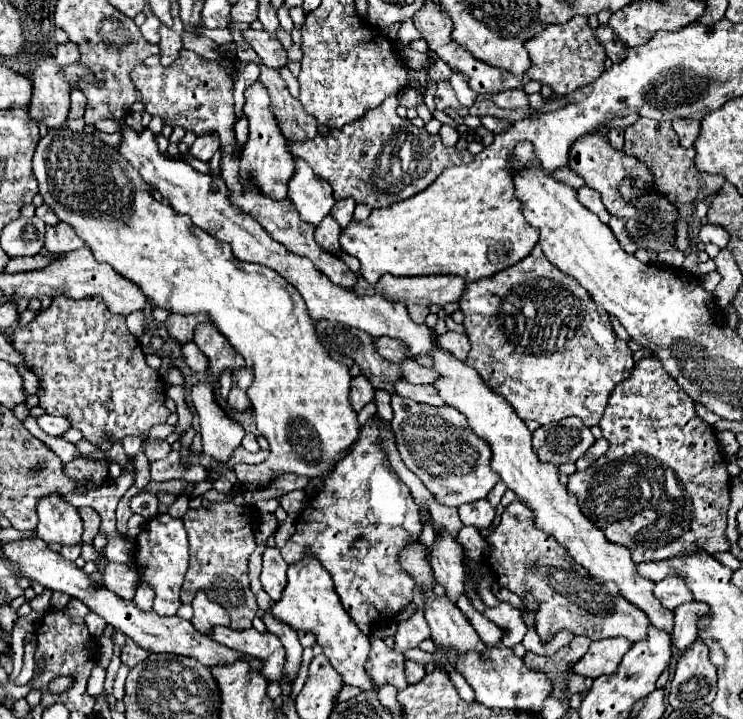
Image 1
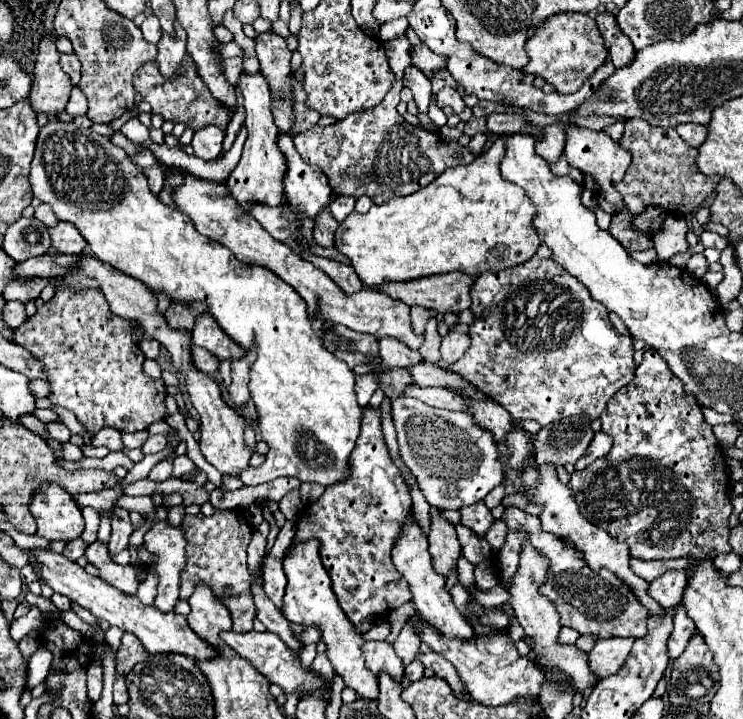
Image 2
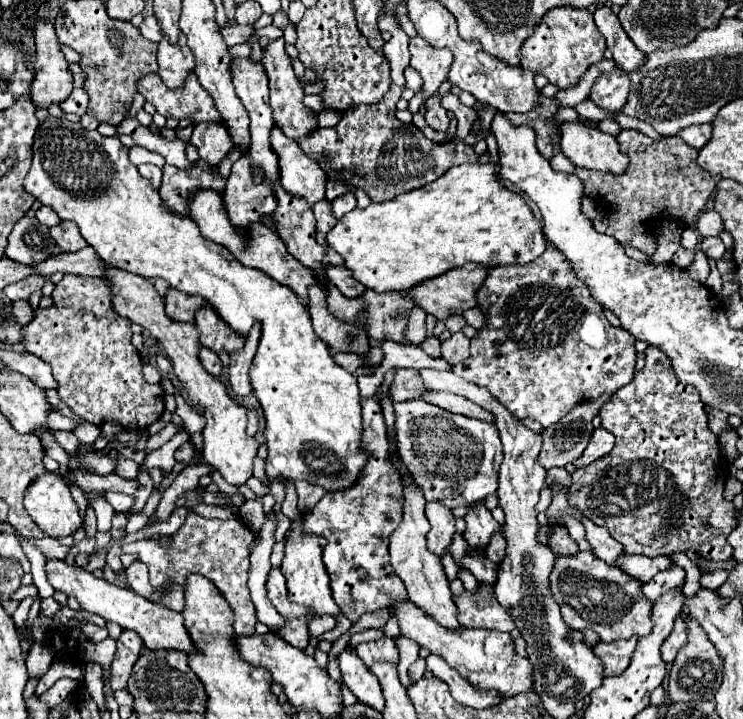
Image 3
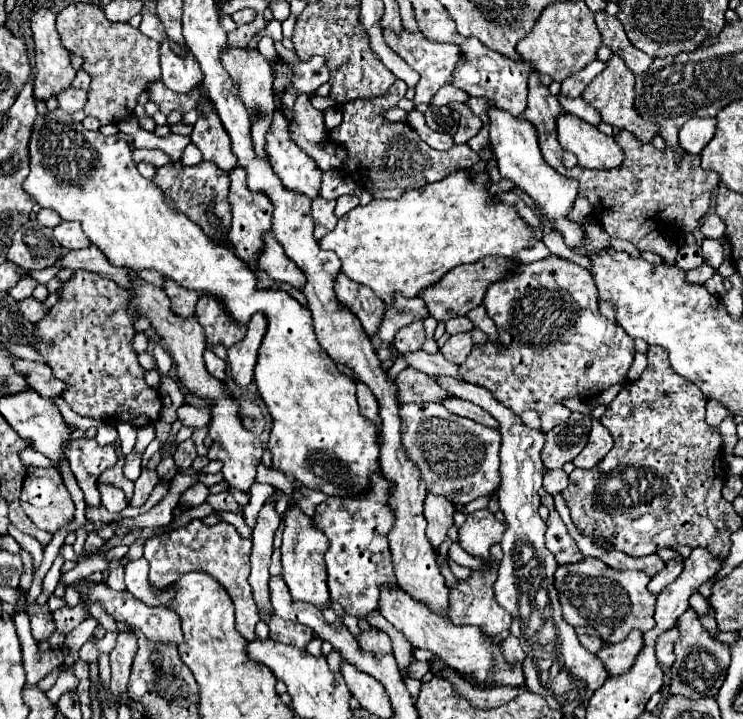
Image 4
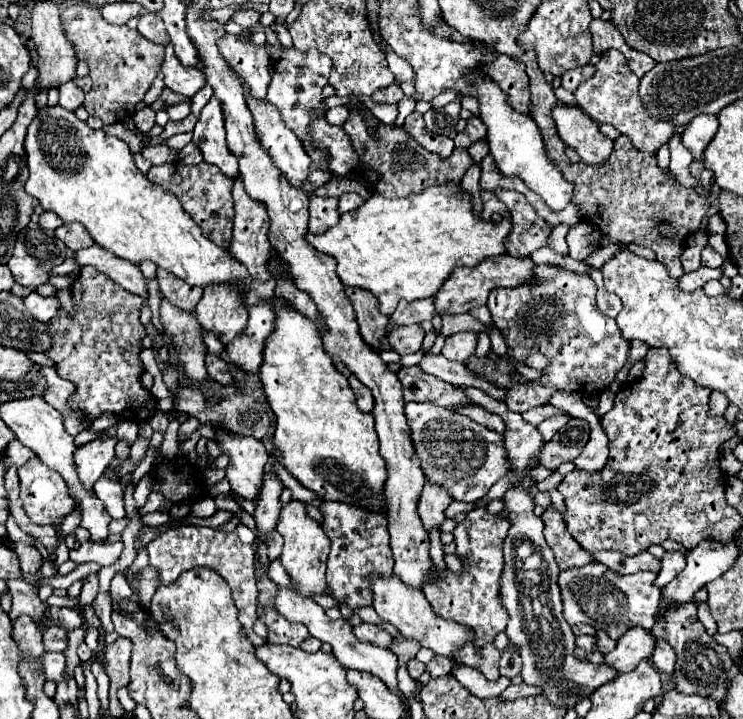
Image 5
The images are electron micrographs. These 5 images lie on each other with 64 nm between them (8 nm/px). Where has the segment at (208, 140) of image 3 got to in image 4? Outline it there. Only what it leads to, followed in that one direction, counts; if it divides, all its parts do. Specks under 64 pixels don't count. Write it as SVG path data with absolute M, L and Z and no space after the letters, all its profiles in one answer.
M216 112L200 116L192 130L192 144L196 144L204 160L214 162L224 172L230 172L236 166L236 156L232 152L232 142Z

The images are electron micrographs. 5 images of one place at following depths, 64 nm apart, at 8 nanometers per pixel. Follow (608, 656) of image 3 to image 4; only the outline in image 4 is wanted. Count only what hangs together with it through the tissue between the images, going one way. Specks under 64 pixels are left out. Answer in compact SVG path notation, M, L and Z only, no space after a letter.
M634 630L632 634L628 634L624 642L602 646L598 652L598 658L604 662L610 676L618 676L630 670L640 648L642 648L642 634Z

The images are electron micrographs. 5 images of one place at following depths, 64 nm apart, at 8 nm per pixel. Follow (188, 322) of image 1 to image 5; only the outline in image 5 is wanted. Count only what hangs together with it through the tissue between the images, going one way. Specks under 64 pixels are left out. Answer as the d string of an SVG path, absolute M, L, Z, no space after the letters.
M158 270L158 284L162 294L176 306L182 308L184 312L194 312L200 296L202 296L202 288L192 290L188 284L180 282L176 276L172 276L170 272Z

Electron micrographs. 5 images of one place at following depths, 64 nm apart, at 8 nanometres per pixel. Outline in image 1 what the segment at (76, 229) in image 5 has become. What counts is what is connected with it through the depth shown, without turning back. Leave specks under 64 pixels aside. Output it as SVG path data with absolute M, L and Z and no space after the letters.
M58 222L56 226L46 226L46 236L44 236L44 250L50 254L66 254L72 250L82 248L84 242L80 236L74 232L70 224Z

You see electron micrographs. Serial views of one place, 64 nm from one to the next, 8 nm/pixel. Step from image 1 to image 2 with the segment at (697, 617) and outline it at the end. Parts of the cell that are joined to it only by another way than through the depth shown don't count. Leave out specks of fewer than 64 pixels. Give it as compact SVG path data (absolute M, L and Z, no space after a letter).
M682 604L676 606L674 630L672 630L670 640L668 640L668 654L672 660L684 652L684 648L688 646L688 640L692 638L692 632L696 632L696 626L692 624L692 618L688 618L686 608Z

